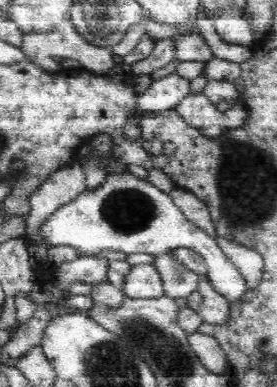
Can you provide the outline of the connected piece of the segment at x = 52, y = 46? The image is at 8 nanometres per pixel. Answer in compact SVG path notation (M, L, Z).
M70 19L56 24L52 29L45 32L29 31L25 33L20 47L21 51L25 53L25 58L27 58L27 60L31 61L33 64L37 64L37 66L46 71L55 72L55 70L58 69L58 64L54 59L55 56L77 60L82 68L102 75L116 66L113 61L112 49L110 47L100 47L87 42L87 40L79 35L79 31L75 30Z

